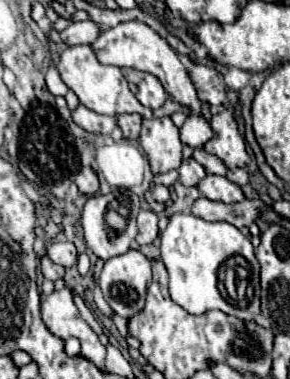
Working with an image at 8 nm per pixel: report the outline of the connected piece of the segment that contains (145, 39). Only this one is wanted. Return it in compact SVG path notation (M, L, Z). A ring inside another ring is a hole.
M121 22L115 28L101 32L99 38L91 44L91 48L93 48L93 52L95 52L95 56L101 64L113 64L113 66L119 66L119 68L129 66L129 68L137 68L141 72L155 74L161 80L163 88L167 90L167 94L173 102L189 108L189 112L193 116L205 118L207 122L213 118L211 106L197 96L197 90L195 90L181 58L177 56L177 52L171 50L171 46L165 40L161 40L157 36L157 32L151 30L149 26L145 26L143 22Z

